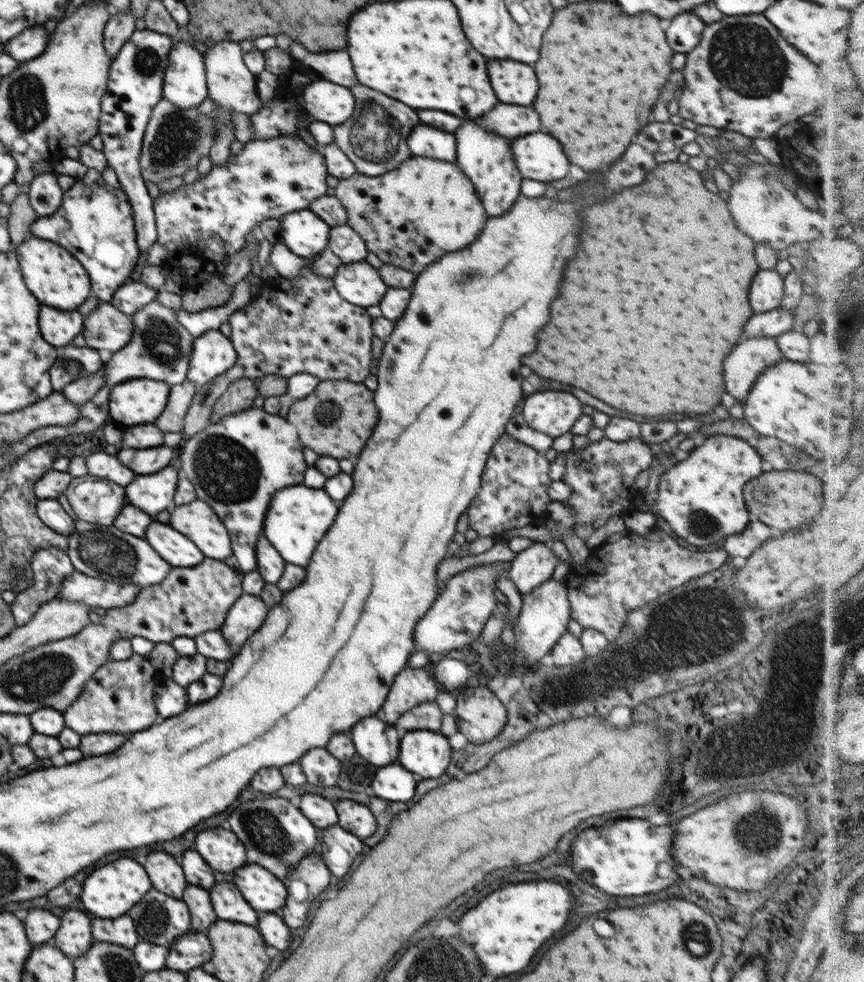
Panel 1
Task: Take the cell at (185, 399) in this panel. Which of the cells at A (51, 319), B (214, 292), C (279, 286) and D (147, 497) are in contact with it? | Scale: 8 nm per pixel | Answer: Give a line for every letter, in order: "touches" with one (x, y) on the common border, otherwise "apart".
A: apart
B: apart
C: touches (187, 409)
D: apart

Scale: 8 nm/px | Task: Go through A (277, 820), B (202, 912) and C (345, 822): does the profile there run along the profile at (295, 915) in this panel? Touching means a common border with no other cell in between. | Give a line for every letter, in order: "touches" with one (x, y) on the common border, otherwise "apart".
A: touches (296, 865)
B: apart
C: apart

